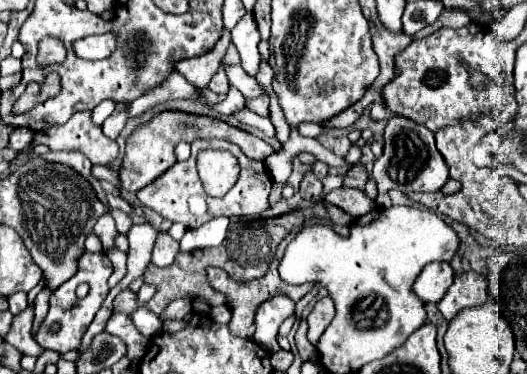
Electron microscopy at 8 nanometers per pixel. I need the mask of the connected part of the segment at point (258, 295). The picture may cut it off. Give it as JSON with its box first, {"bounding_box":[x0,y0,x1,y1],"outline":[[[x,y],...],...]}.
{"bounding_box":[208,256,314,338],"outline":[[[276,256],[276,260],[270,264],[270,270],[264,278],[260,278],[258,282],[232,282],[232,278],[228,278],[220,268],[208,268],[208,282],[214,290],[222,292],[228,300],[228,308],[232,310],[232,320],[228,322],[228,328],[232,330],[232,334],[240,336],[240,338],[252,338],[256,326],[254,326],[254,314],[256,314],[256,306],[260,302],[264,302],[264,298],[270,298],[270,296],[276,296],[278,292],[290,296],[294,302],[298,302],[304,294],[308,294],[314,286],[314,282],[308,282],[308,284],[298,284],[298,286],[292,286],[292,284],[286,284],[280,280],[280,274],[278,274],[278,264],[280,264],[280,258],[282,256]]]}

